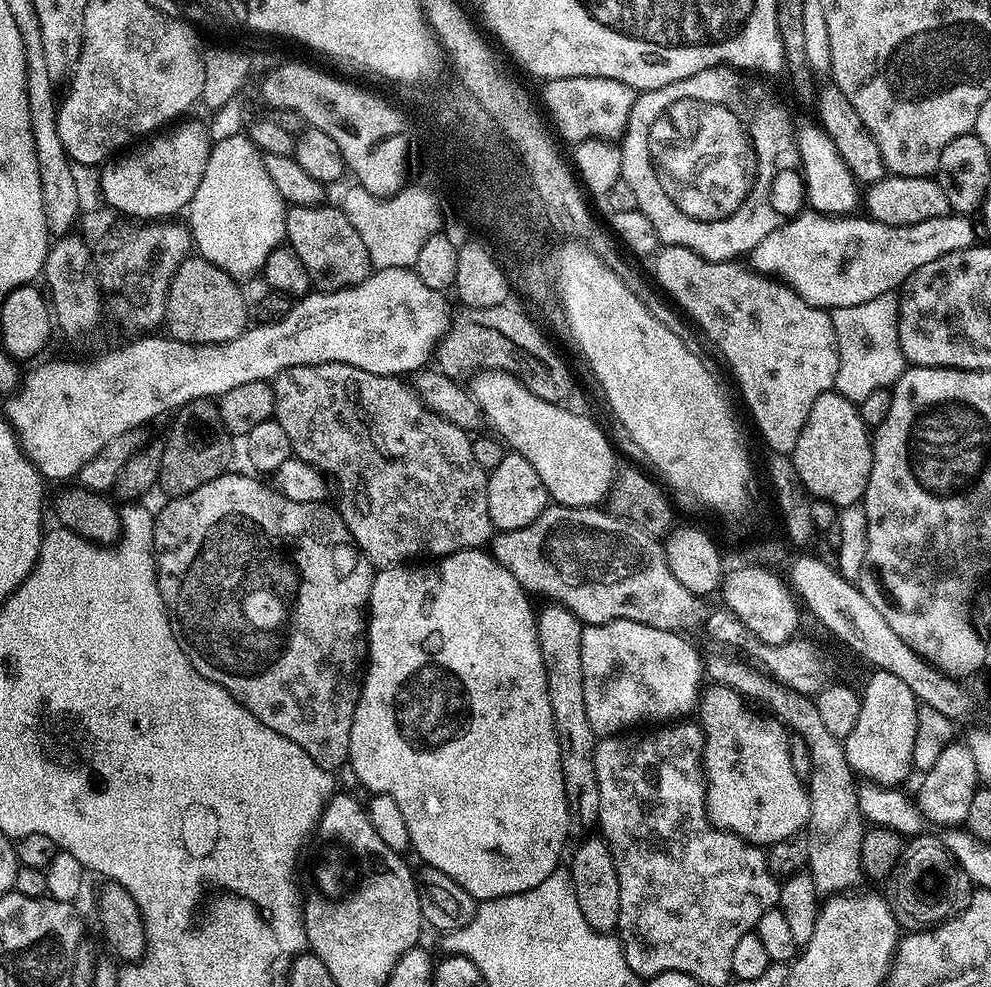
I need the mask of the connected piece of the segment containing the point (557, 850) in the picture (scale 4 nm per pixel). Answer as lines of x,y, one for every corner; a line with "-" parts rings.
484,550
455,552
443,557
439,563
420,562
415,566
379,569
372,577
372,593
368,595
368,659
360,701
354,710
354,726
350,726
348,762
353,764
363,787
389,796
400,807
404,828
417,854
425,860
425,865
449,875
478,902
522,894
526,890
534,890
538,882
546,882
546,878
550,878
550,874
561,867
560,855
568,840
568,827
574,824
574,812
566,798
566,782
562,778
562,754
558,746
550,694
546,690
546,666
538,646
536,612
528,600
531,600
529,593
524,591
514,574
510,574
510,570
503,568
495,556

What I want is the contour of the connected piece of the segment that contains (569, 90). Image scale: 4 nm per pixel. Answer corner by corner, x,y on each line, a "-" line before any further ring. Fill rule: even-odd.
579,76
578,78
558,78
547,81
544,87
543,107
561,137
579,142
591,136
616,138
628,126
630,110
634,106
637,89
626,86
614,78
-
552,115
552,118
551,116

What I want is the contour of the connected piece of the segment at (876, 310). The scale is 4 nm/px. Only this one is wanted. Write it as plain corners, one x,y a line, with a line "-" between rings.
895,295
879,296
870,302
862,302
853,308
834,308
830,315
834,322
834,334
838,342
838,374
835,391
841,392
847,400
859,402
874,390
891,389
906,371
906,361
898,340
898,310
900,301

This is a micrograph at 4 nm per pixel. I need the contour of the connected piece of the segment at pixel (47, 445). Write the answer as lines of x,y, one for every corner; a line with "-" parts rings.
411,268
382,269
373,271
360,284
337,292
309,291
293,303
290,314
280,320
253,323
230,342
187,344
167,334
144,334
106,353
89,368
72,360
52,360
38,365
29,376
27,373
18,394
7,401
8,423
15,428
20,447
45,481
71,481
114,438
135,433
135,428
167,412
175,413
192,400
218,398
226,390
234,390
234,386
242,386
242,382
275,381
276,375
287,368
303,364
345,364
383,376
415,374
427,365
424,364
427,360
429,363
433,359
436,345
448,331
450,311
444,298
444,292
432,292

